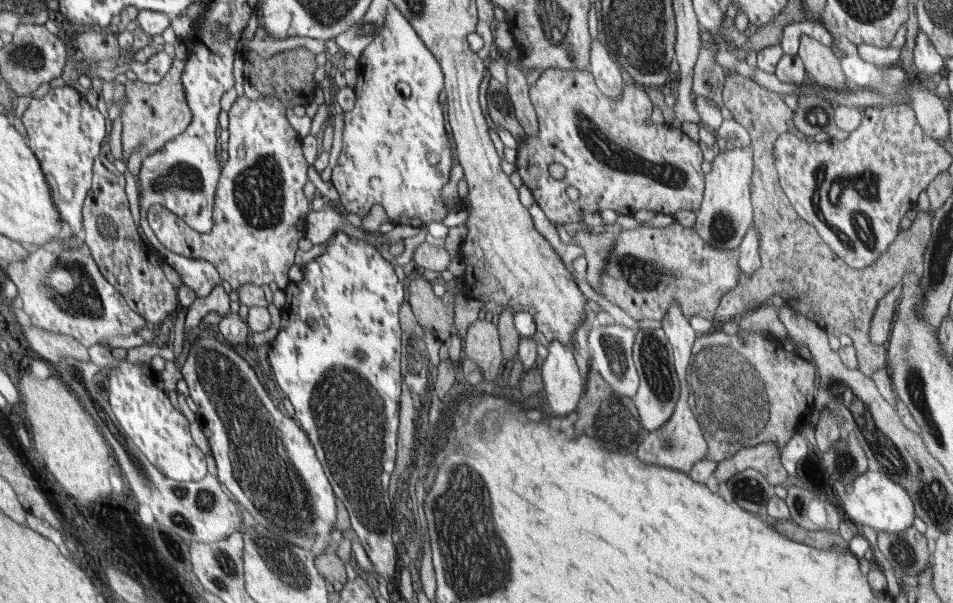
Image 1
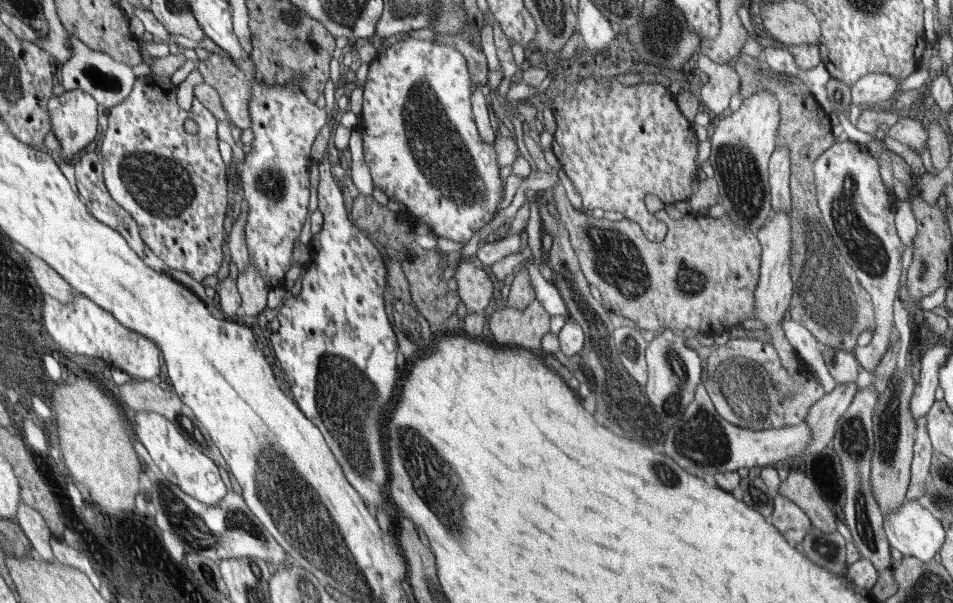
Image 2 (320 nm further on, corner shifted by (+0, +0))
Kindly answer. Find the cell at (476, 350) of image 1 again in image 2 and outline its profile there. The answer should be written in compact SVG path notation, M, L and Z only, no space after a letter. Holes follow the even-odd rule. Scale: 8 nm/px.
M534 299L525 309L506 305L488 312L487 327L501 347L522 347L542 352L542 339L550 333L551 314Z

